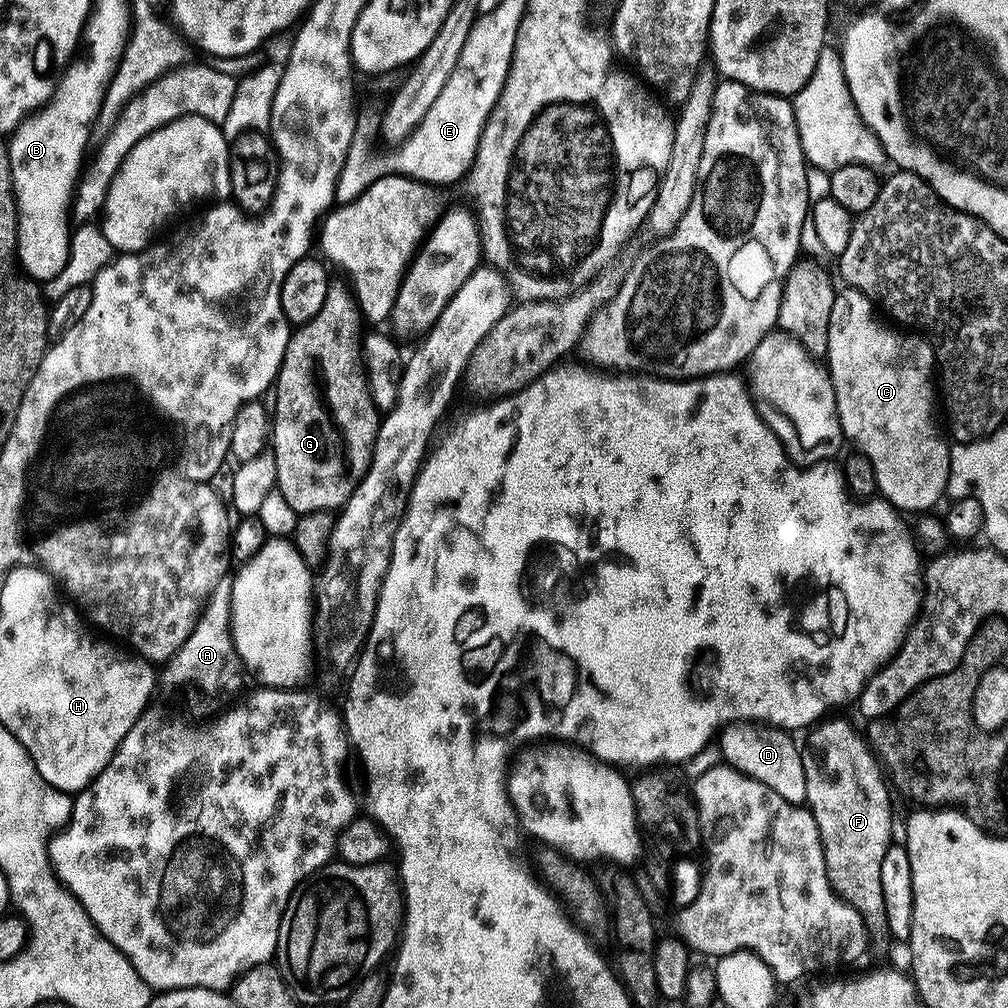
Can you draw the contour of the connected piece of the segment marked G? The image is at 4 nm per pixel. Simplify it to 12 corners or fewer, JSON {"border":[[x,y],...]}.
{"border":[[333,283],[289,335],[270,451],[297,514],[343,508],[382,416]]}

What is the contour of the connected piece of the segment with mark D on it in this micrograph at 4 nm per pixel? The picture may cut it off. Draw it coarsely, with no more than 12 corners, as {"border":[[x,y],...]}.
{"border":[[729,724],[723,763],[806,801],[801,745],[783,728]]}

